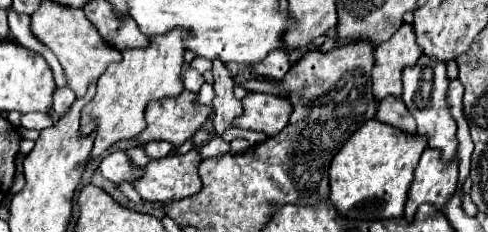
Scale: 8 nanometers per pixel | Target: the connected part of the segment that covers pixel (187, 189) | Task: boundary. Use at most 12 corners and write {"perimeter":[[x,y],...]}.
{"perimeter":[[195,149],[155,159],[133,183],[141,199],[169,203],[201,191]]}

